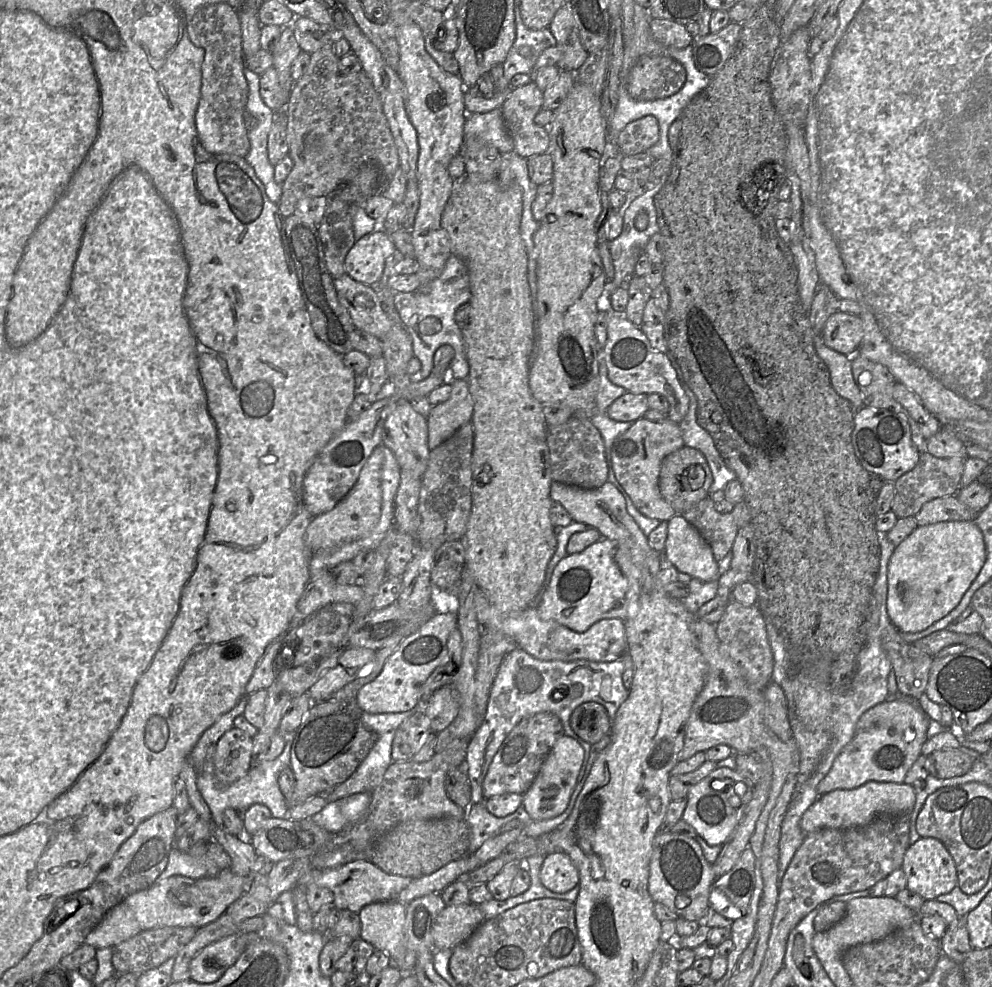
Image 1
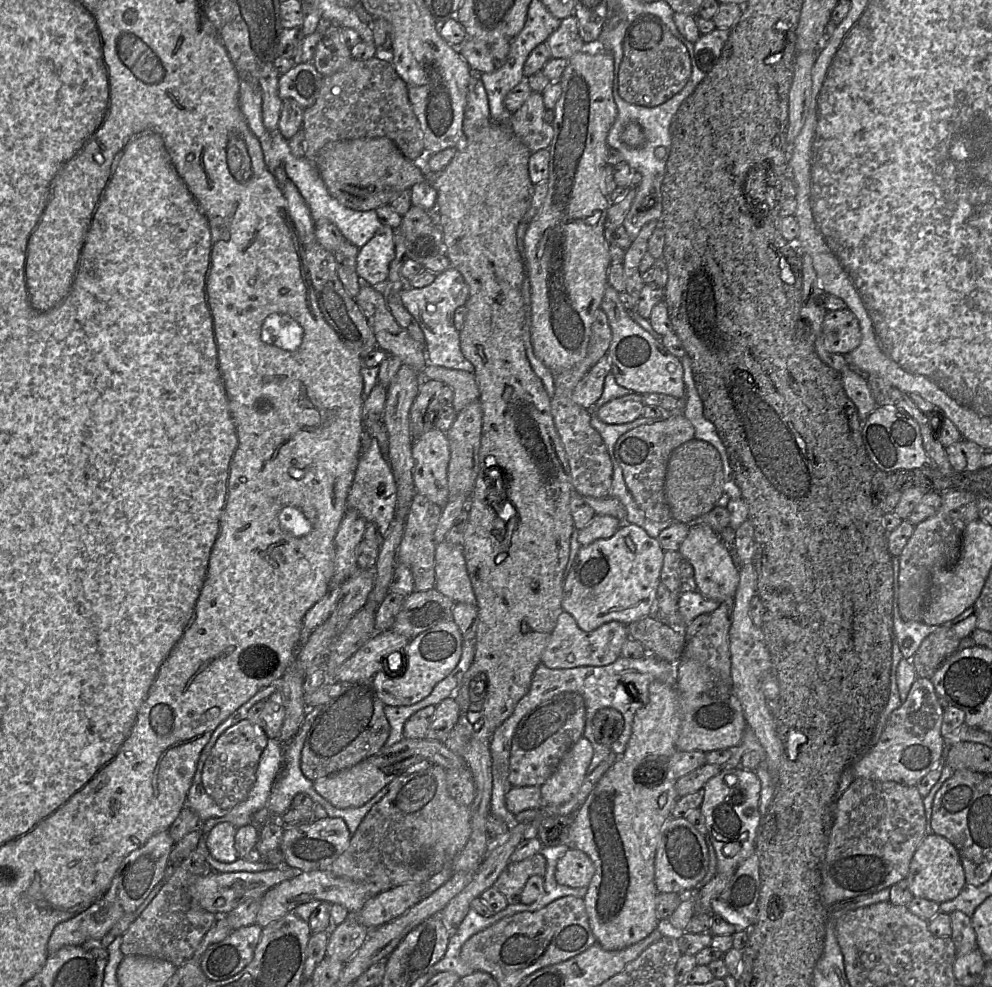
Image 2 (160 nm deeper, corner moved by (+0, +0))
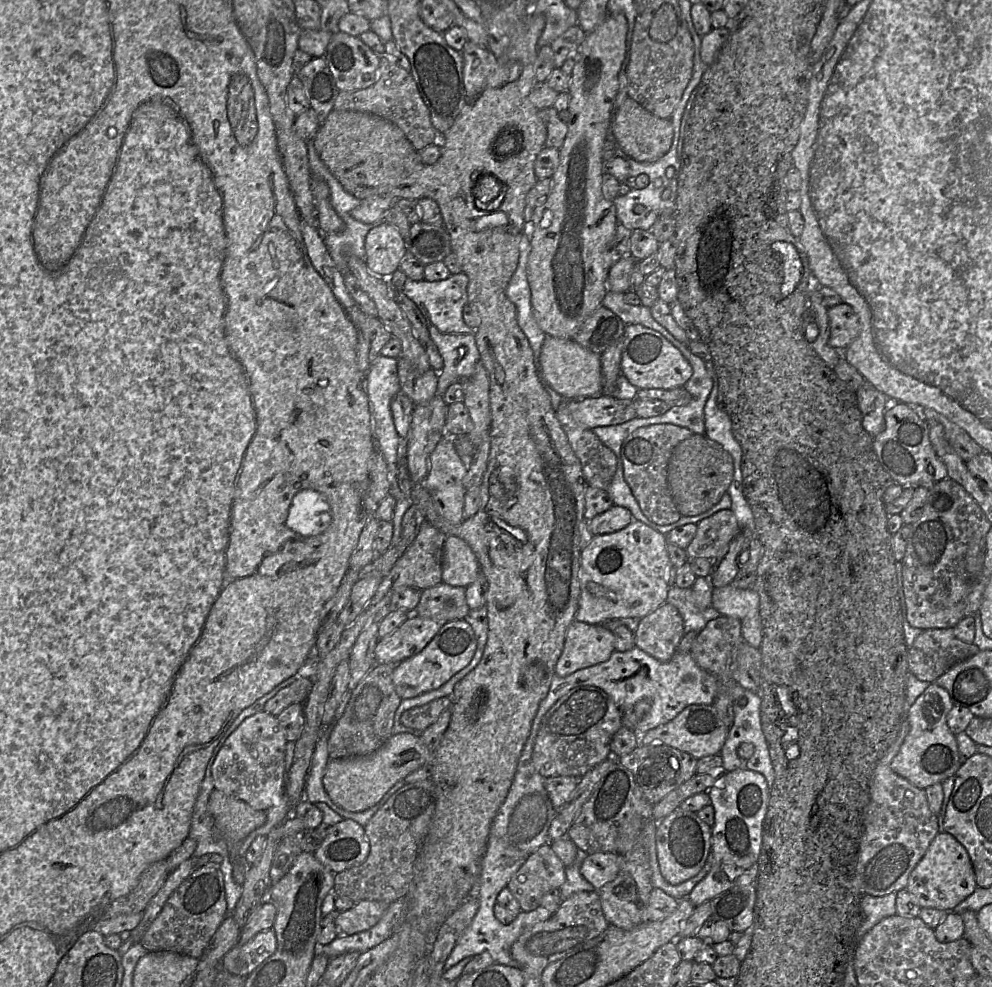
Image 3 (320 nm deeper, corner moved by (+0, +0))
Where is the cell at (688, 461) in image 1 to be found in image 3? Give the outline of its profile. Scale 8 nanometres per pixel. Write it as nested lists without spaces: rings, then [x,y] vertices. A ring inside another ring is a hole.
[[[692,435],[675,447],[668,465],[668,485],[682,516],[698,516],[717,503],[727,492],[734,476],[731,455],[705,435]]]

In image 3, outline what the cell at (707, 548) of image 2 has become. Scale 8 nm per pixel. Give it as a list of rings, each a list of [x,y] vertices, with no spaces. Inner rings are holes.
[[[730,584],[713,588],[712,606],[721,616],[731,616],[742,621],[749,614],[759,612],[760,599],[753,588],[740,589]]]

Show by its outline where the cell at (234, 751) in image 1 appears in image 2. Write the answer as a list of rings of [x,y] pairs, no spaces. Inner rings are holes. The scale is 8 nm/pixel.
[[[247,719],[228,728],[212,748],[202,771],[205,792],[222,808],[231,809],[244,801],[256,780],[261,754],[269,738],[264,729]]]

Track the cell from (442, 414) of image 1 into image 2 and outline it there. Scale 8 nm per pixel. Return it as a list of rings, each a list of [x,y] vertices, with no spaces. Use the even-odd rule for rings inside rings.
[[[427,365],[419,374],[421,382],[437,380],[453,389],[454,397],[451,406],[457,413],[471,402],[479,400],[479,388],[473,373]]]

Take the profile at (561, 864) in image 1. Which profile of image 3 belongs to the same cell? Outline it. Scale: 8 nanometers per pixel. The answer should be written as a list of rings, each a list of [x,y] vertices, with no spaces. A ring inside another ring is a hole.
[[[607,852],[593,853],[587,855],[581,863],[580,873],[598,890],[617,877],[622,864],[622,855]]]

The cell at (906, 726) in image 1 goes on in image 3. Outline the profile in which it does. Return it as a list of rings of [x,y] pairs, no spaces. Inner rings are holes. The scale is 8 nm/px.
[[[933,682],[926,688],[906,713],[909,732],[891,762],[893,772],[921,789],[942,783],[956,774],[962,764],[962,759],[956,737],[947,725],[947,715],[953,706],[948,692],[942,687]]]

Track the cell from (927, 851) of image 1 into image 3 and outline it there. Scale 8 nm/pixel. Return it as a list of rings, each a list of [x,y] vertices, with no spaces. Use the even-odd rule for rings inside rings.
[[[940,831],[931,841],[925,854],[911,871],[906,886],[920,907],[934,907],[945,911],[952,911],[976,887],[976,875],[968,852],[945,831]]]

